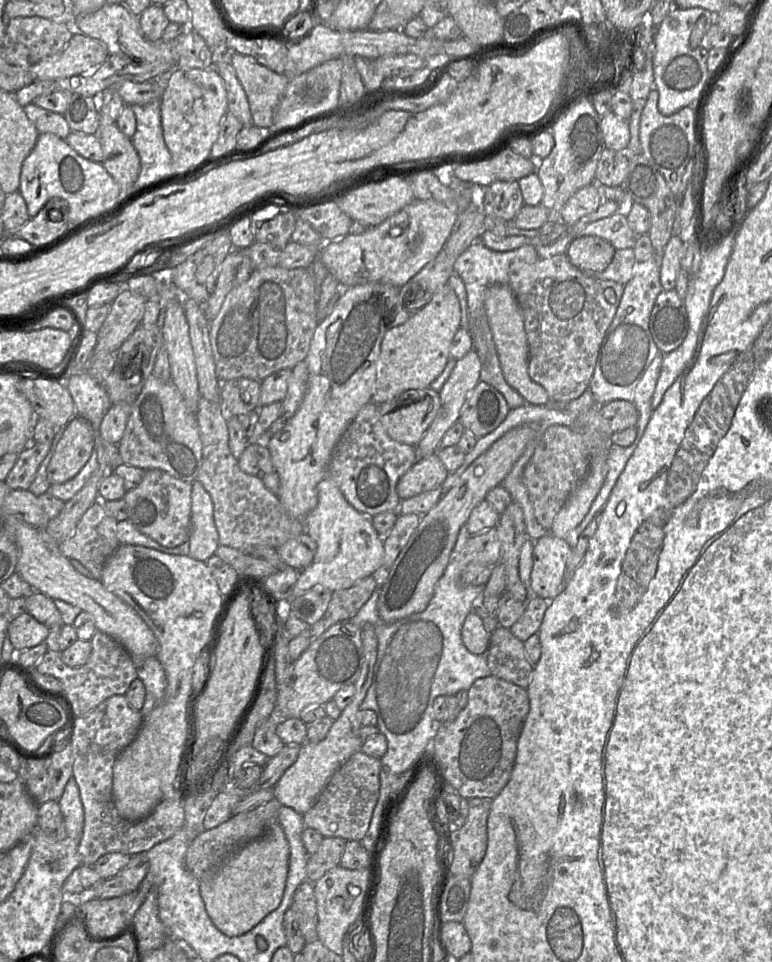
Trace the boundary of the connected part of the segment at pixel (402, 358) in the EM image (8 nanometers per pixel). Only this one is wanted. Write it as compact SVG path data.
M443 285L422 308L403 324L389 329L381 343L372 403L390 402L411 389L428 388L441 374L450 358L450 345L461 322L460 302L448 285Z

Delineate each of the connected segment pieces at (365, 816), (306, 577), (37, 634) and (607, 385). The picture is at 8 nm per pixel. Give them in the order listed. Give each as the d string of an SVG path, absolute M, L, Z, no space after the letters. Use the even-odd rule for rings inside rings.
M354 753L330 778L313 807L302 817L305 827L312 828L323 837L338 837L346 841L361 841L366 835L380 793L381 760L364 754Z
M328 475L318 483L317 494L317 506L304 518L305 532L315 542L316 552L312 563L299 571L293 593L286 603L316 585L331 592L348 589L362 578L373 575L383 564L383 537L376 532L371 518L349 504Z
M29 613L9 621L7 636L17 651L26 650L45 642L49 629Z
M653 250L648 260L636 262L633 276L624 285L615 317L601 342L589 384L589 390L598 405L605 405L615 400L633 402L636 385L654 357L660 353L650 332L649 320L656 298L662 290L660 270Z

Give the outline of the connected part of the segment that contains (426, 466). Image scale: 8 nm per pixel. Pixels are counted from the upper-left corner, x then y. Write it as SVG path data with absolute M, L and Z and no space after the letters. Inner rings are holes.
M436 453L419 458L399 479L397 494L401 500L428 492L442 485L449 475Z

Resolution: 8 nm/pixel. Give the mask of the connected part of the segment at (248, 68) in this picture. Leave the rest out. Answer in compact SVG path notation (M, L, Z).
M233 52L230 63L247 96L253 125L267 132L290 79L237 52Z

